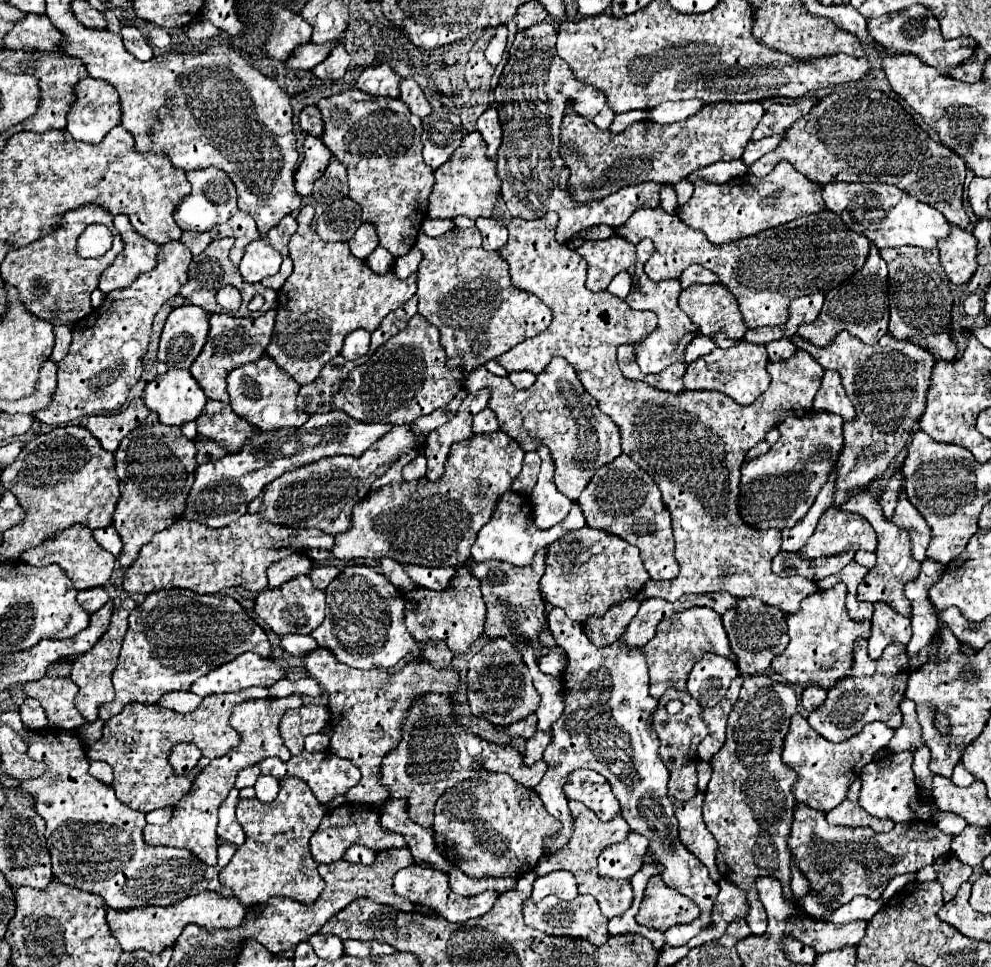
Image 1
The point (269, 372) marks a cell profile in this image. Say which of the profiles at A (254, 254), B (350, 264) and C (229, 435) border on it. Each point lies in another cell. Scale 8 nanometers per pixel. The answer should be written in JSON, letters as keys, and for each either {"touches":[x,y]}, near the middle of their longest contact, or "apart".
{"A":"apart","B":{"touches":[282,368]},"C":{"touches":[243,417]}}

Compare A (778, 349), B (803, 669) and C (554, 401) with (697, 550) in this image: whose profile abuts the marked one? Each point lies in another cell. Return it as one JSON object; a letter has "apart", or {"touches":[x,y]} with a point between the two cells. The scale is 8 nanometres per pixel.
{"A":{"touches":[785,359]},"B":{"touches":[801,601]},"C":{"touches":[589,394]}}

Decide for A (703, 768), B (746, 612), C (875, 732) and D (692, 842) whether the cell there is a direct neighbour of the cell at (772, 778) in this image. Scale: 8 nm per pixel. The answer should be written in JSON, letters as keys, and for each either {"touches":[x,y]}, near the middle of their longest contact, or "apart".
{"A":{"touches":[710,775]},"B":{"touches":[755,674]},"C":{"touches":[788,764]},"D":{"touches":[712,835]}}

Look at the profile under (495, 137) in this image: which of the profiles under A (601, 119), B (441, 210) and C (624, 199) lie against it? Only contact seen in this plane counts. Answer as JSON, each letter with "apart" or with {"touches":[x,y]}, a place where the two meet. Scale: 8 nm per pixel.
{"A":"apart","B":{"touches":[484,143]},"C":{"touches":[501,129]}}

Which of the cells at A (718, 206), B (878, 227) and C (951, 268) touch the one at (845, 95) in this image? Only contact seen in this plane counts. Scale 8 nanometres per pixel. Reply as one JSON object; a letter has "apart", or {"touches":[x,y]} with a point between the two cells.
{"A":{"touches":[793,168]},"B":{"touches":[897,188]},"C":{"touches":[960,227]}}

